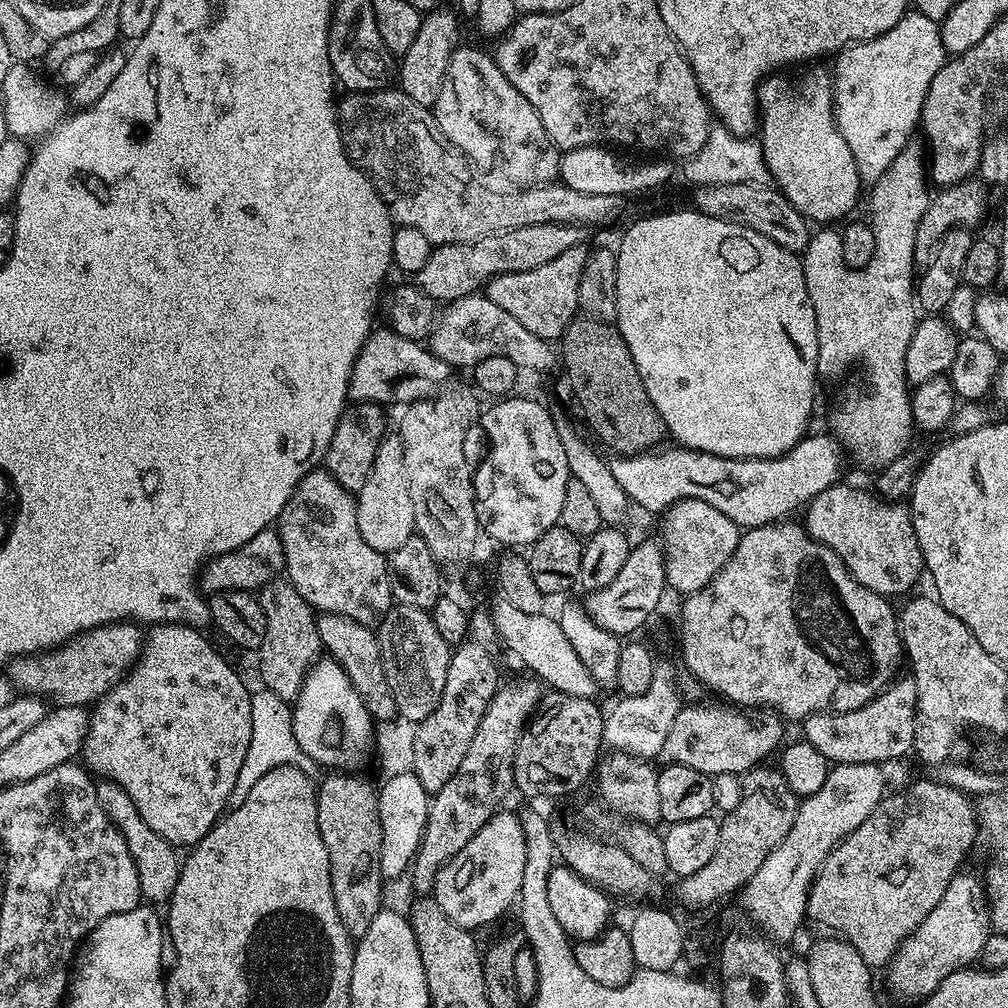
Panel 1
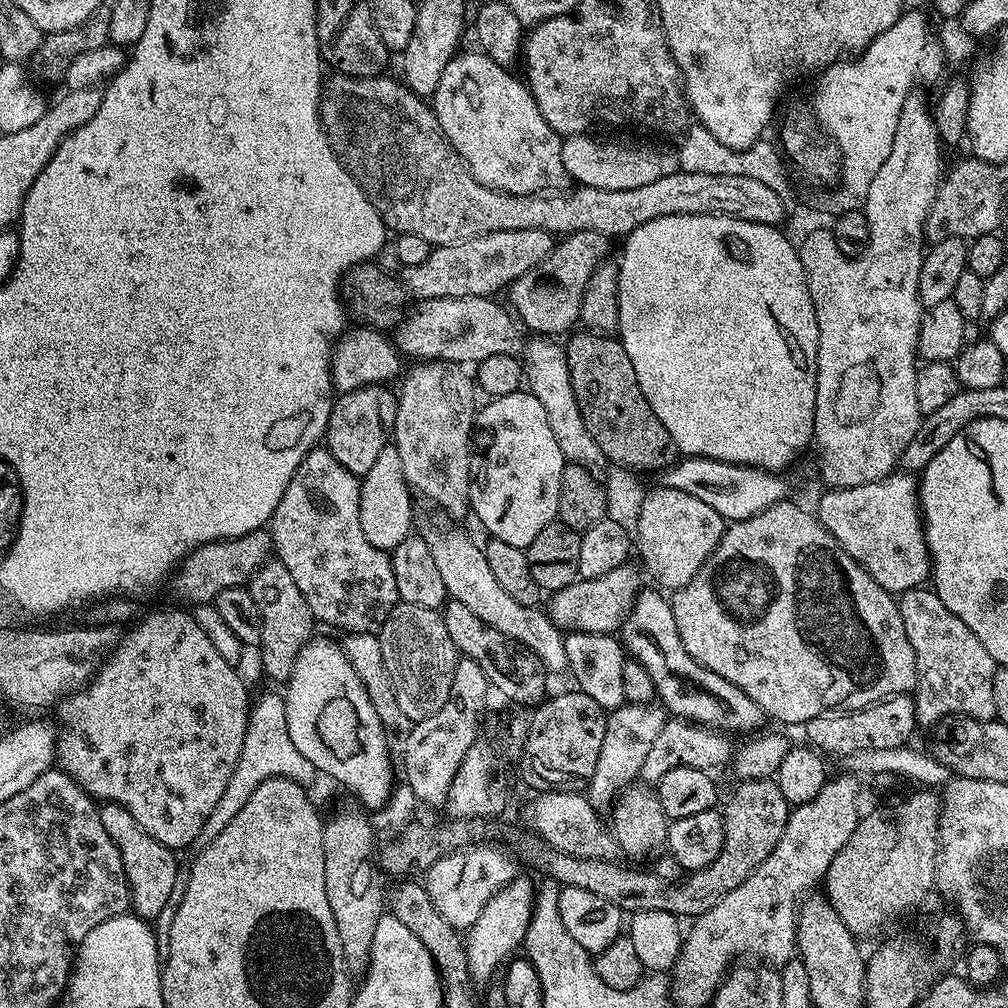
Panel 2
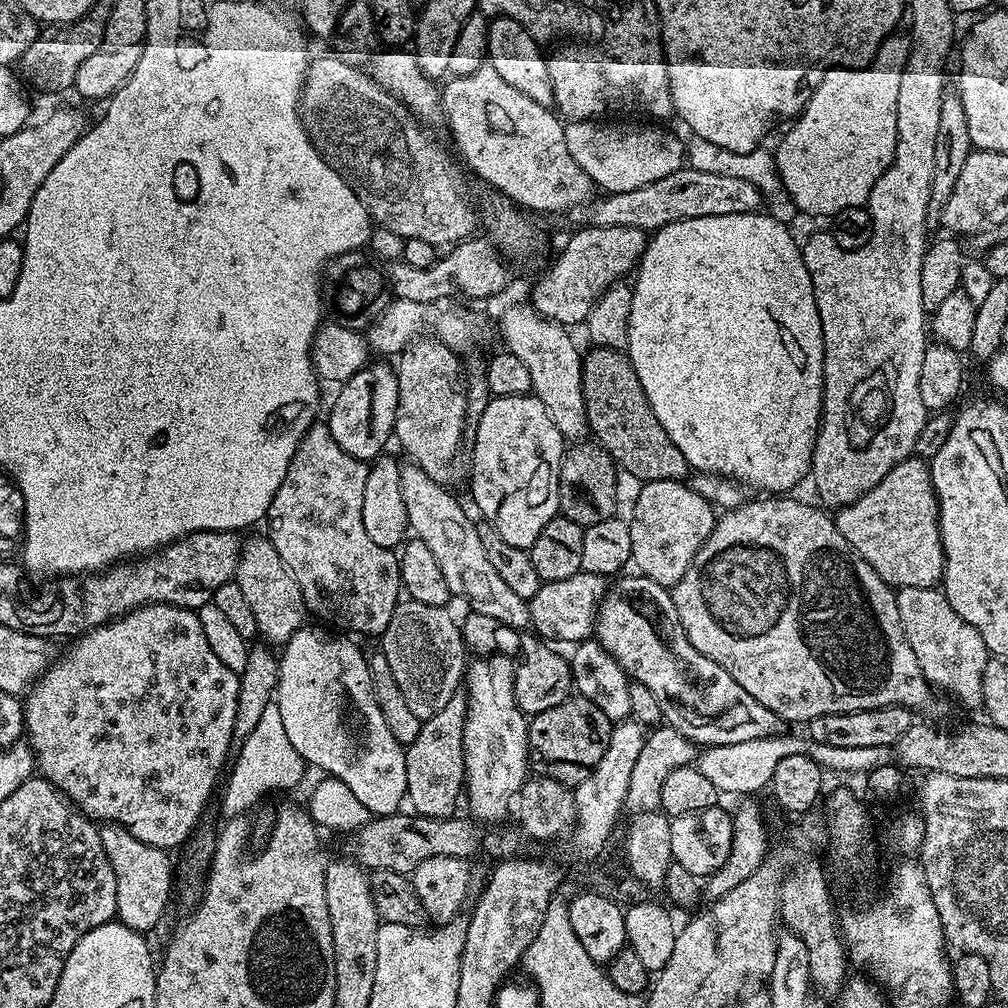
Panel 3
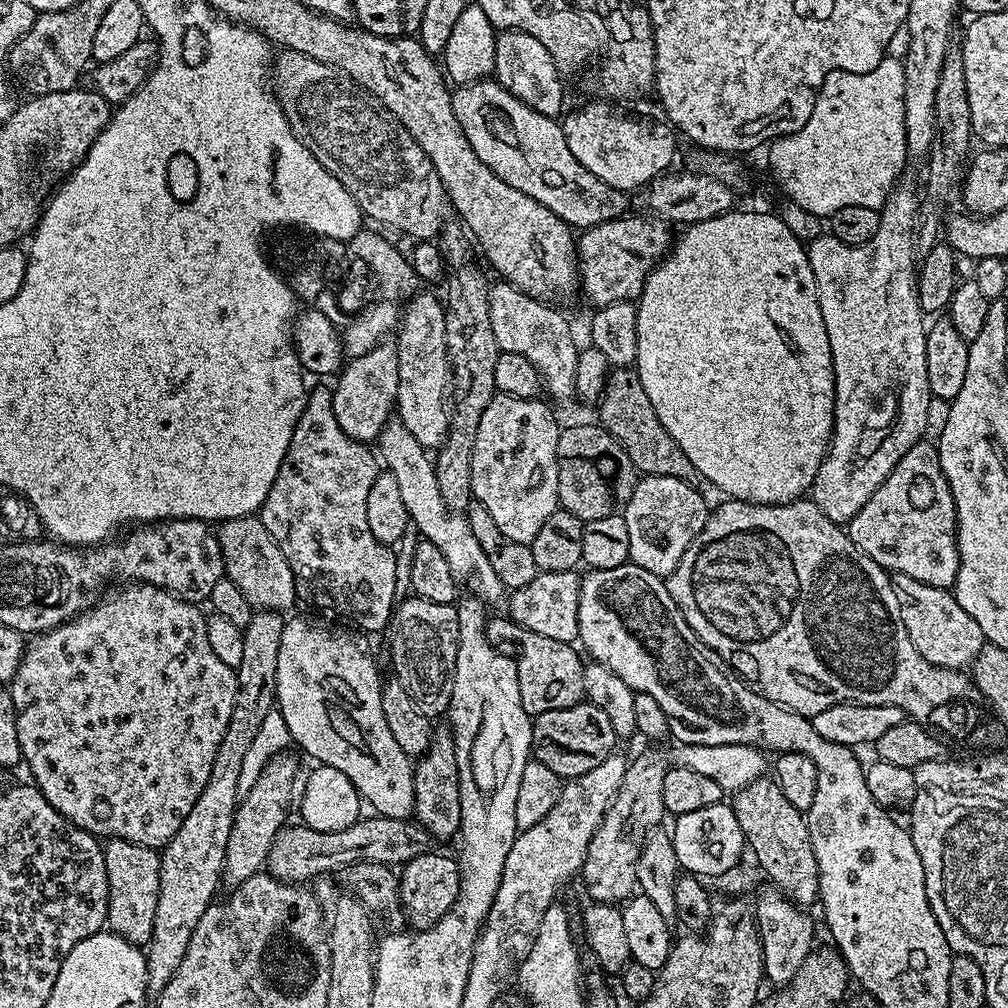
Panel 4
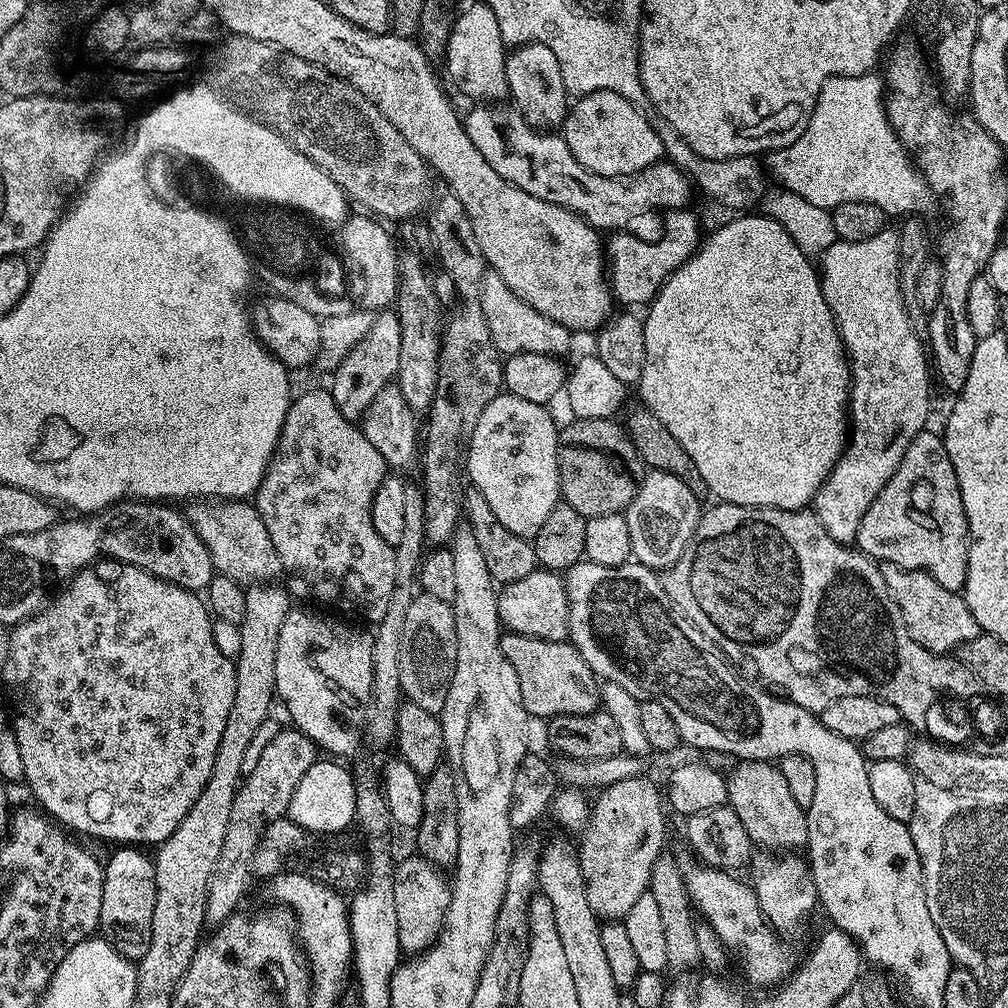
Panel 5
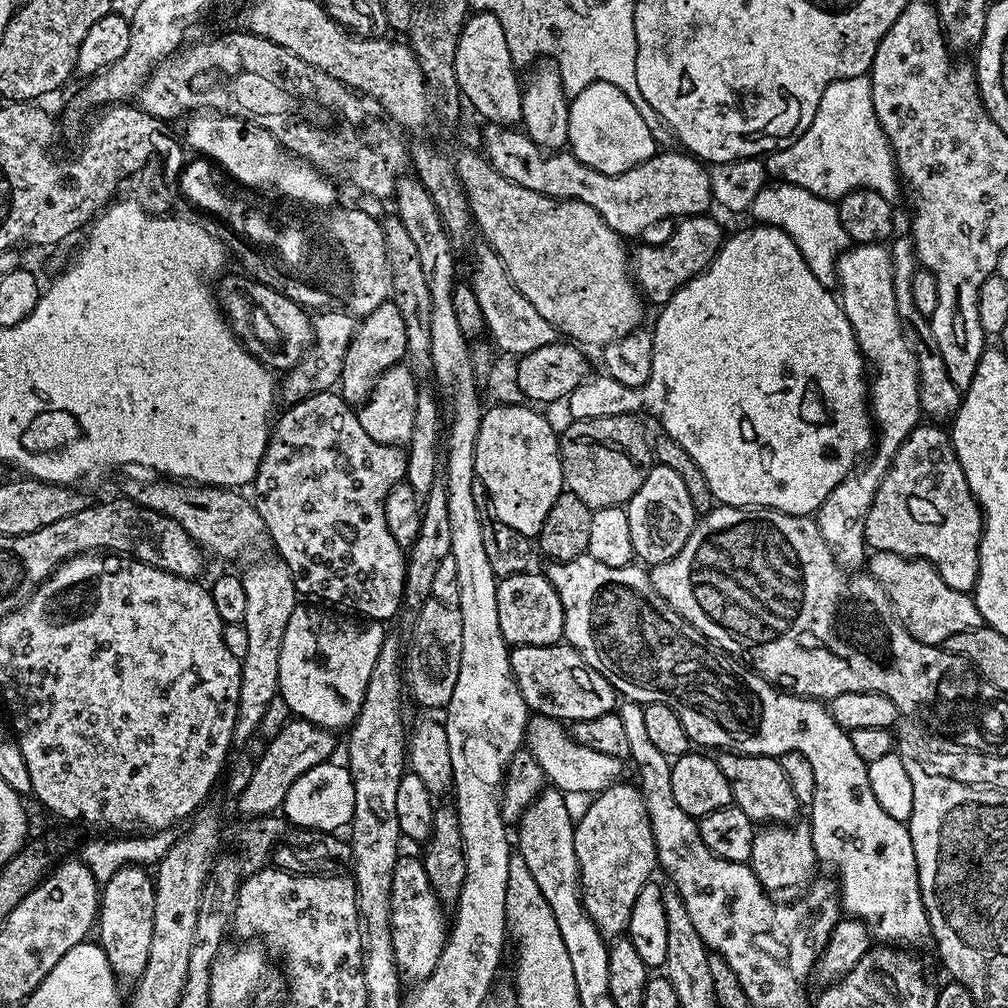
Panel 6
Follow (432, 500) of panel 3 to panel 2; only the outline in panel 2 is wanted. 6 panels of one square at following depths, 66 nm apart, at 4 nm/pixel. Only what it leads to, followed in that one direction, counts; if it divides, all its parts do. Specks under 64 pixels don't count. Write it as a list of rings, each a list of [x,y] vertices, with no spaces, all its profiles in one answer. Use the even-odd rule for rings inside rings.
[[[440,528],[437,532],[427,533],[426,539],[430,546],[430,555],[438,566],[442,582],[446,582],[446,590],[451,599],[462,602],[466,610],[478,614],[478,618],[482,618],[482,622],[503,639],[505,636],[521,649],[533,652],[549,673],[569,671],[564,649],[565,633],[556,627],[547,611],[514,602],[514,598],[510,598],[510,594],[506,594],[502,586],[498,586],[498,578],[494,578],[490,562],[486,562],[479,543],[476,545],[466,533],[459,532],[456,528]]]

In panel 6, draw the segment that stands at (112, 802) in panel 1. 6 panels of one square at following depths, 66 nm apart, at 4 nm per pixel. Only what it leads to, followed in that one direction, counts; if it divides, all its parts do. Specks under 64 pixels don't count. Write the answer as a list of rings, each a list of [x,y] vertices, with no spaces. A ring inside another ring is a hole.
[[[126,864],[119,868],[114,878],[103,881],[100,893],[100,910],[98,913],[98,943],[110,962],[110,968],[117,981],[135,982],[139,980],[142,970],[146,970],[146,958],[150,958],[150,938],[154,934],[154,898],[156,885],[147,867],[138,864]]]

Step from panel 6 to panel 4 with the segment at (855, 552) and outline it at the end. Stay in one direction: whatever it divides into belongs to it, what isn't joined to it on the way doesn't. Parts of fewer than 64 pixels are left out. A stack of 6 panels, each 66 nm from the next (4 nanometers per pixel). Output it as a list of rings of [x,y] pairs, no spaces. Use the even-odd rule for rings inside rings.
[[[897,186],[888,195],[888,201],[885,202],[884,207],[879,209],[878,234],[874,234],[874,238],[870,238],[870,242],[847,244],[834,238],[831,234],[821,234],[813,238],[806,248],[810,270],[814,270],[814,282],[818,290],[818,306],[822,306],[822,322],[826,322],[826,334],[832,351],[832,369],[834,370],[834,386],[836,387],[832,442],[828,445],[828,452],[825,454],[822,466],[812,483],[810,499],[818,506],[818,510],[822,510],[822,514],[826,514],[826,518],[830,518],[830,522],[841,526],[847,526],[854,518],[854,514],[858,514],[858,510],[862,510],[866,506],[866,502],[870,502],[870,494],[874,494],[874,490],[878,490],[878,486],[882,482],[886,482],[886,478],[892,473],[894,466],[898,466],[902,454],[906,454],[906,450],[910,450],[910,446],[925,439],[926,433],[924,431],[928,428],[928,415],[932,412],[932,404],[934,405],[930,382],[926,378],[926,338],[928,333],[926,323],[924,324],[925,317],[921,313],[920,303],[916,297],[918,268],[914,263],[912,238],[916,235],[917,211],[917,193],[915,196],[910,189]]]

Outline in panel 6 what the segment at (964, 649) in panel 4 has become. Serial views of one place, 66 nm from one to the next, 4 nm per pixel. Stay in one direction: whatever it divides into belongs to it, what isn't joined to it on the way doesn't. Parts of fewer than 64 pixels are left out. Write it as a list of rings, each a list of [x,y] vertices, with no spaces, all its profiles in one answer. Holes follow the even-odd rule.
[[[873,551],[867,557],[866,571],[879,582],[882,590],[886,590],[896,616],[908,627],[910,635],[918,638],[918,642],[940,646],[946,638],[950,638],[950,634],[962,634],[962,630],[981,627],[982,621],[975,599],[969,593],[954,590],[954,586],[946,586],[936,567],[928,560],[914,560],[910,556],[899,556],[893,552]]]

